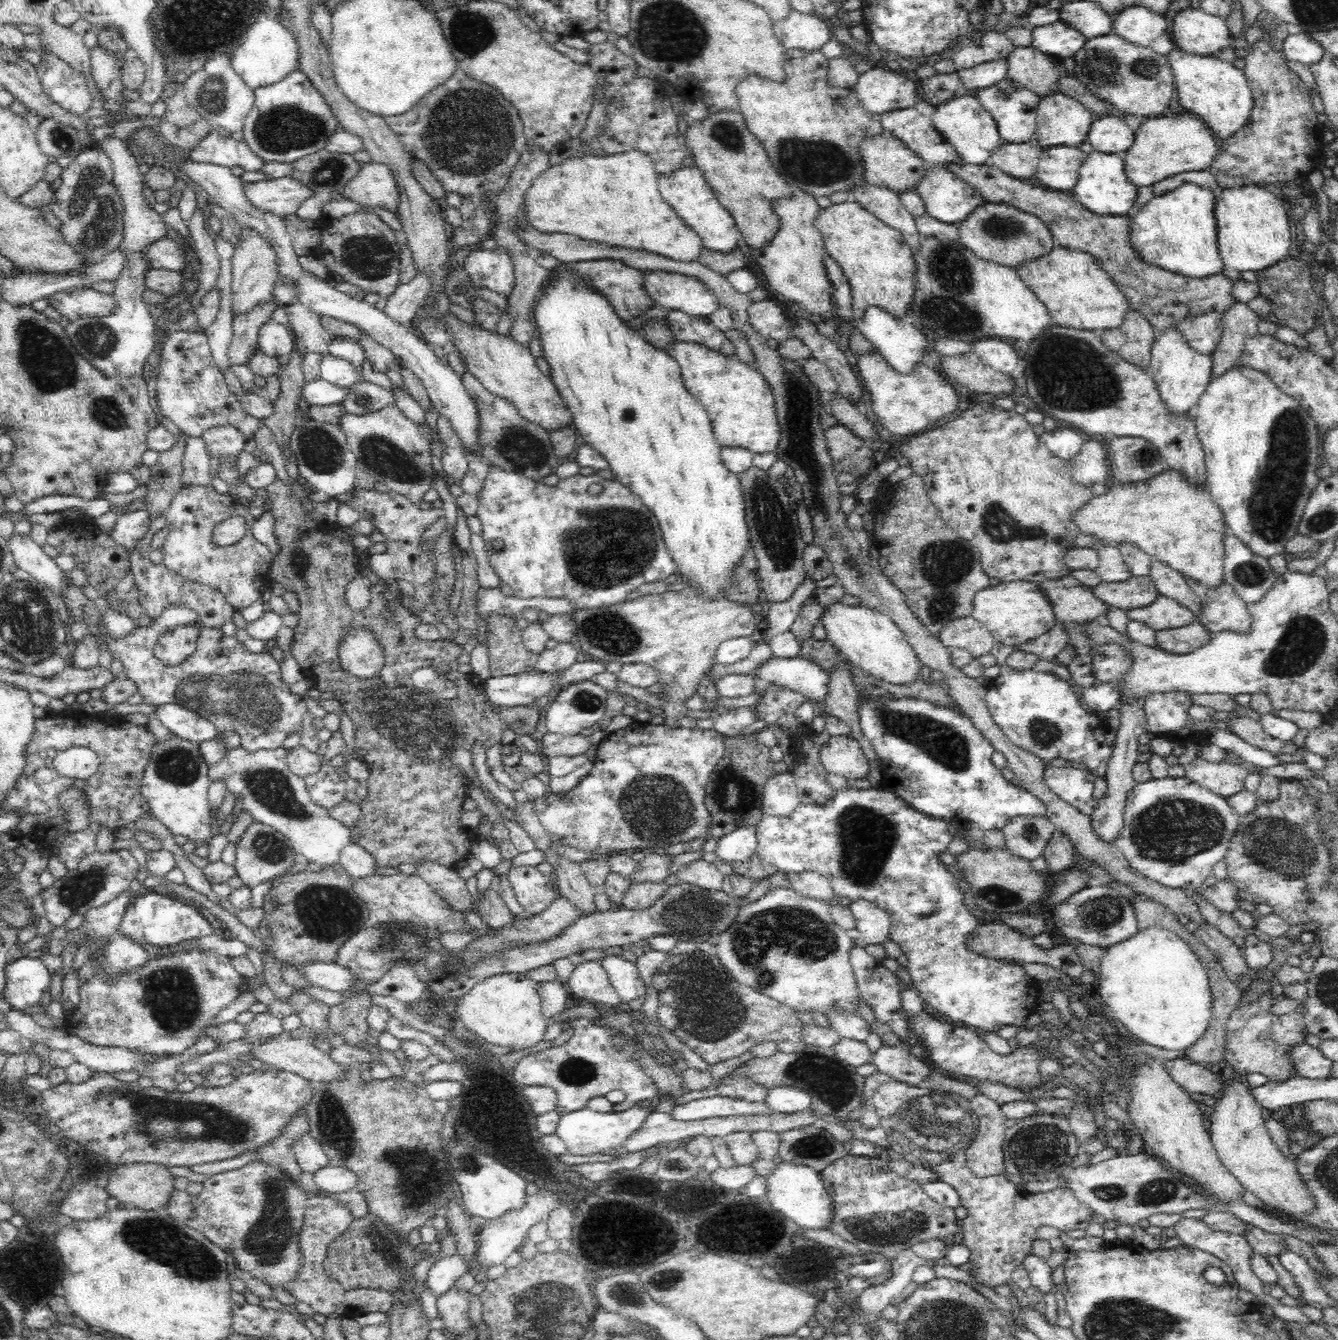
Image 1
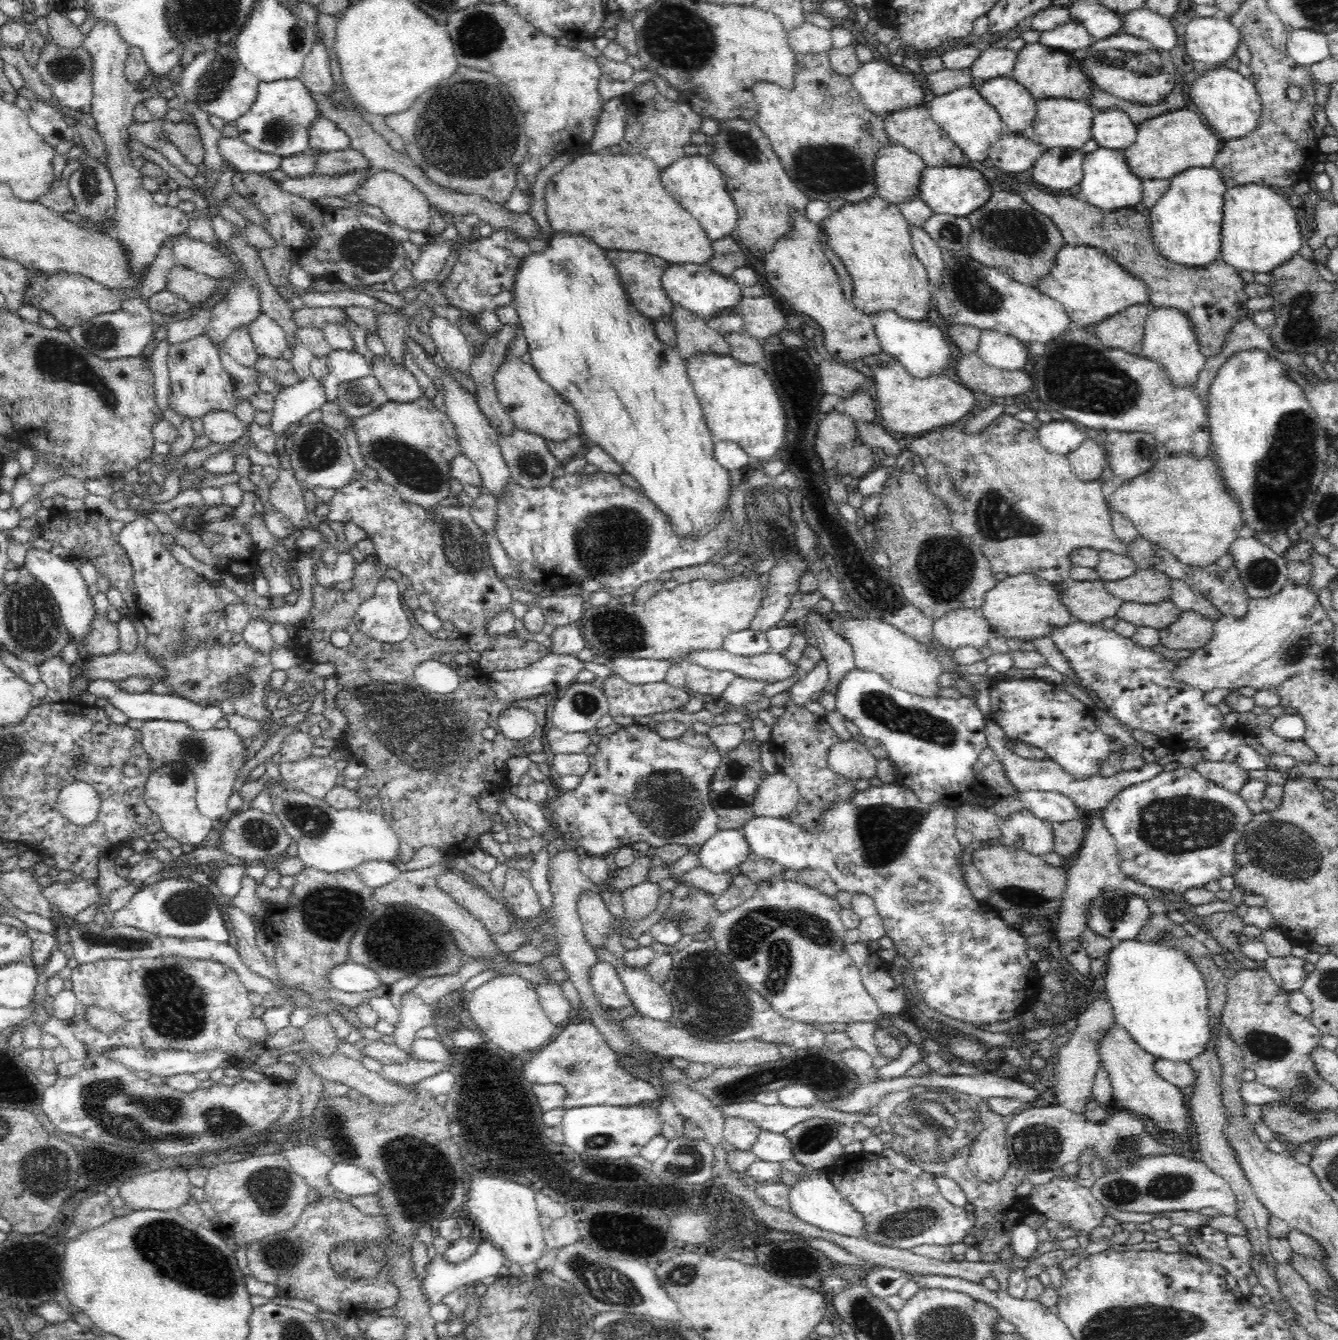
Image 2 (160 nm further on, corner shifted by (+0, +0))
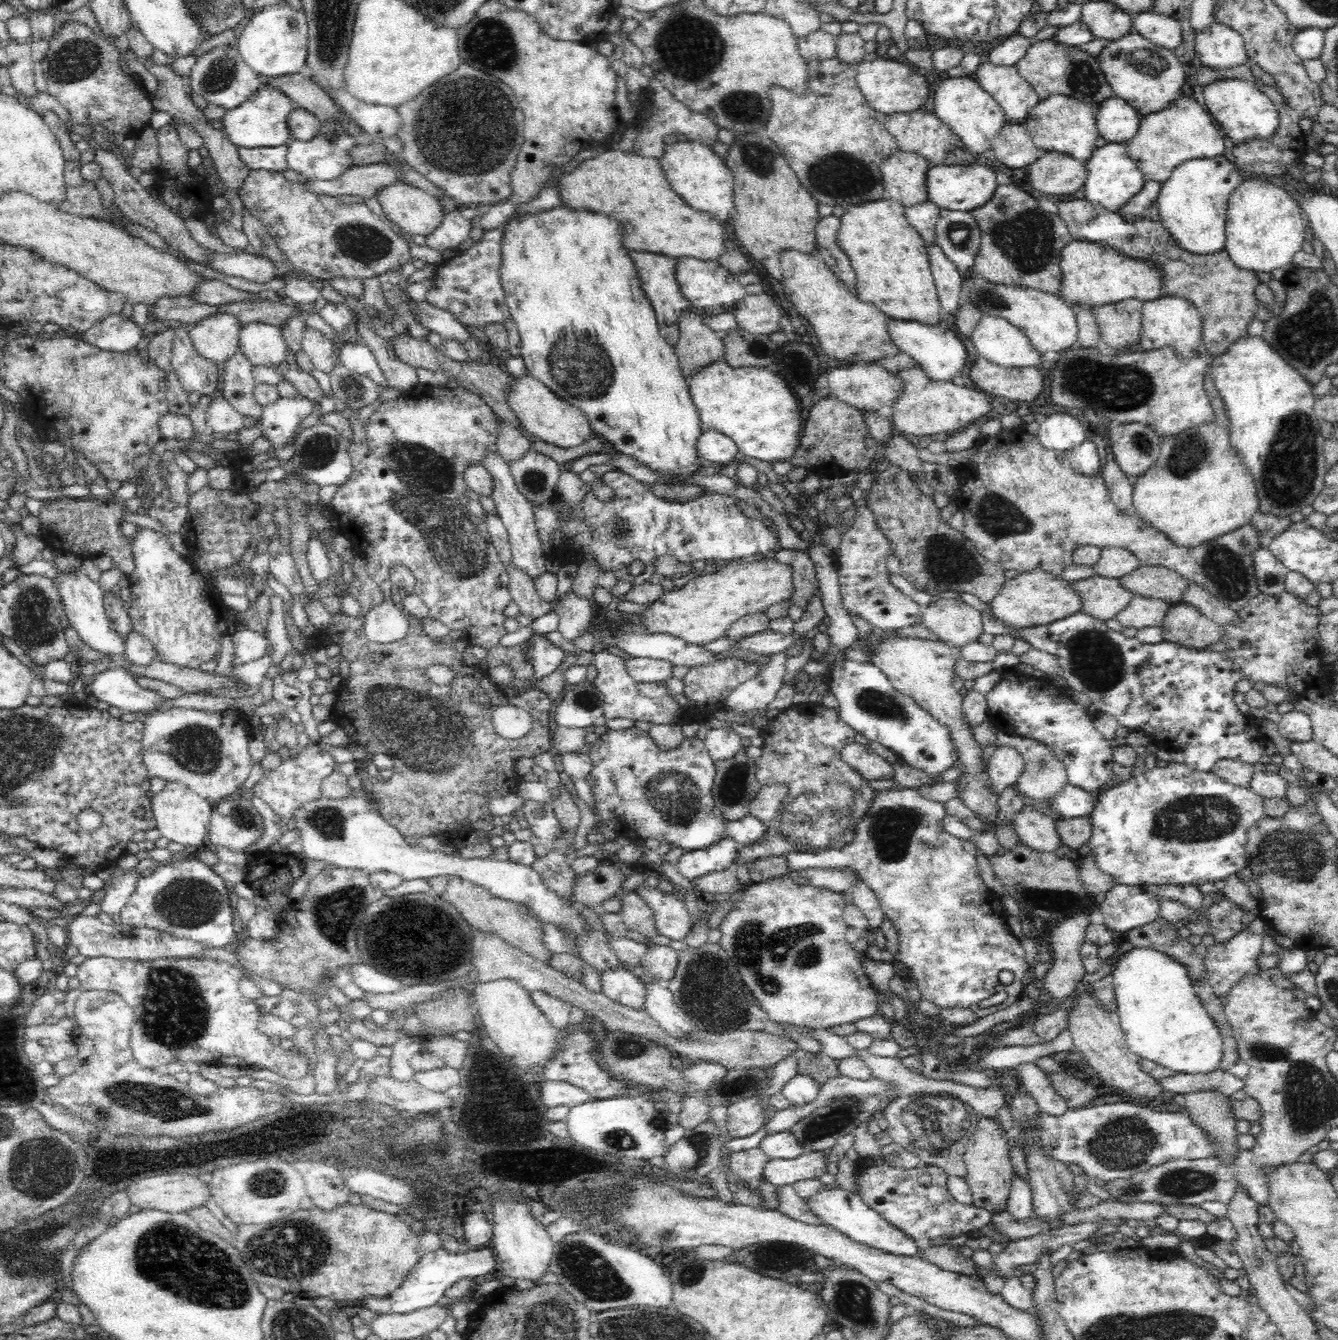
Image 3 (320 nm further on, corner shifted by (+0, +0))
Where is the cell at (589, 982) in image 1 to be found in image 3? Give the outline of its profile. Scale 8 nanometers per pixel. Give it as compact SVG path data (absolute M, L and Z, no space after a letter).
M619 968L601 973L601 992L614 1002L644 1011L646 981Z

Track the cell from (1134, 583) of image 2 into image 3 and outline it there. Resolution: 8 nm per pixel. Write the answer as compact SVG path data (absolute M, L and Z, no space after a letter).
M1140 565L1118 581L1134 595L1156 598L1172 604L1181 602L1186 586L1191 583L1184 580L1180 573L1158 565Z

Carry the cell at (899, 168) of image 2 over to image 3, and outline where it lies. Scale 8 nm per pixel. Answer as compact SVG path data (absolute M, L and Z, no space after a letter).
M900 150L896 154L885 158L880 164L880 172L882 173L886 193L885 199L892 199L905 208L929 201L925 182L930 165L928 160L920 154Z

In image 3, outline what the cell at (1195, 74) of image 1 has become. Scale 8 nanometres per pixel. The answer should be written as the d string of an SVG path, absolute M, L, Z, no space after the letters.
M1236 79L1214 81L1204 89L1204 102L1216 122L1226 130L1228 138L1232 138L1232 145L1246 142L1254 138L1270 138L1276 132L1280 122L1280 113L1276 112L1276 104L1256 87L1250 80Z

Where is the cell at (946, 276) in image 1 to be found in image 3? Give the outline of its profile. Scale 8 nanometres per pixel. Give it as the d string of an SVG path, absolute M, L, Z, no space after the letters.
M962 278L962 292L970 296L968 301L980 309L982 315L1002 317L1024 332L1038 352L1064 352L1077 344L1079 327L1074 310L1064 300L1028 287L1004 286L985 278Z

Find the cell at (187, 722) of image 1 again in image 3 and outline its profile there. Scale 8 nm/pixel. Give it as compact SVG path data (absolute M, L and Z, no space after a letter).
M110 667L100 672L89 686L91 694L102 702L118 707L127 713L155 710L167 699L152 690L145 690L125 668Z

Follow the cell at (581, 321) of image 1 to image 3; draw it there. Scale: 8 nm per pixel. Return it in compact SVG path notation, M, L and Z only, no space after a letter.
M557 206L542 212L526 216L514 216L506 224L506 234L502 238L502 268L500 268L500 278L505 301L516 323L521 342L521 356L525 361L527 372L536 380L543 382L552 392L559 395L566 402L572 403L579 408L590 421L594 432L608 440L616 452L632 457L633 460L640 461L641 465L647 466L654 474L698 474L698 453L696 445L701 429L701 420L695 402L690 396L688 380L683 375L679 363L679 356L675 352L675 347L668 344L661 336L659 330L656 311L652 308L652 303L645 296L640 286L640 277L637 276L636 266L633 265L630 251L620 246L620 222L604 216L604 214L588 214L586 210L564 209Z

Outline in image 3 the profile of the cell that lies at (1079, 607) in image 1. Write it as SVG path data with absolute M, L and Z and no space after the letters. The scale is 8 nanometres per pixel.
M1098 574L1070 582L1070 585L1080 595L1081 610L1103 621L1115 618L1134 596L1120 585L1117 578Z

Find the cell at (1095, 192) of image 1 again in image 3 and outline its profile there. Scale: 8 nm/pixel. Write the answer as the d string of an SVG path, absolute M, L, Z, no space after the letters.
M1106 143L1096 148L1085 162L1085 167L1084 199L1108 211L1118 211L1126 206L1128 200L1139 194L1146 185L1147 180L1128 155L1126 143Z

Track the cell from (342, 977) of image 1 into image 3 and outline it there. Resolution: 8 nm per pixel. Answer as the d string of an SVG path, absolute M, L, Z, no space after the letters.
M365 963L352 966L350 977L352 977L350 981L354 981L354 984L358 985L366 993L390 994L398 992L398 990L402 990L405 987L401 980L389 974L384 974L376 970L376 967Z

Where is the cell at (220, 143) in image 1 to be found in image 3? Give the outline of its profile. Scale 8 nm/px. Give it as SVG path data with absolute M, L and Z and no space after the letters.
M289 145L252 148L238 146L238 155L250 170L283 172L288 169L288 148Z

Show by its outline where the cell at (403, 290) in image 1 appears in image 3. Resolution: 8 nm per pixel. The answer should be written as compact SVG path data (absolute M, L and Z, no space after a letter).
M458 208L446 214L441 224L430 234L426 240L426 246L443 252L457 248L462 242L470 237L470 231L475 223L462 216Z

